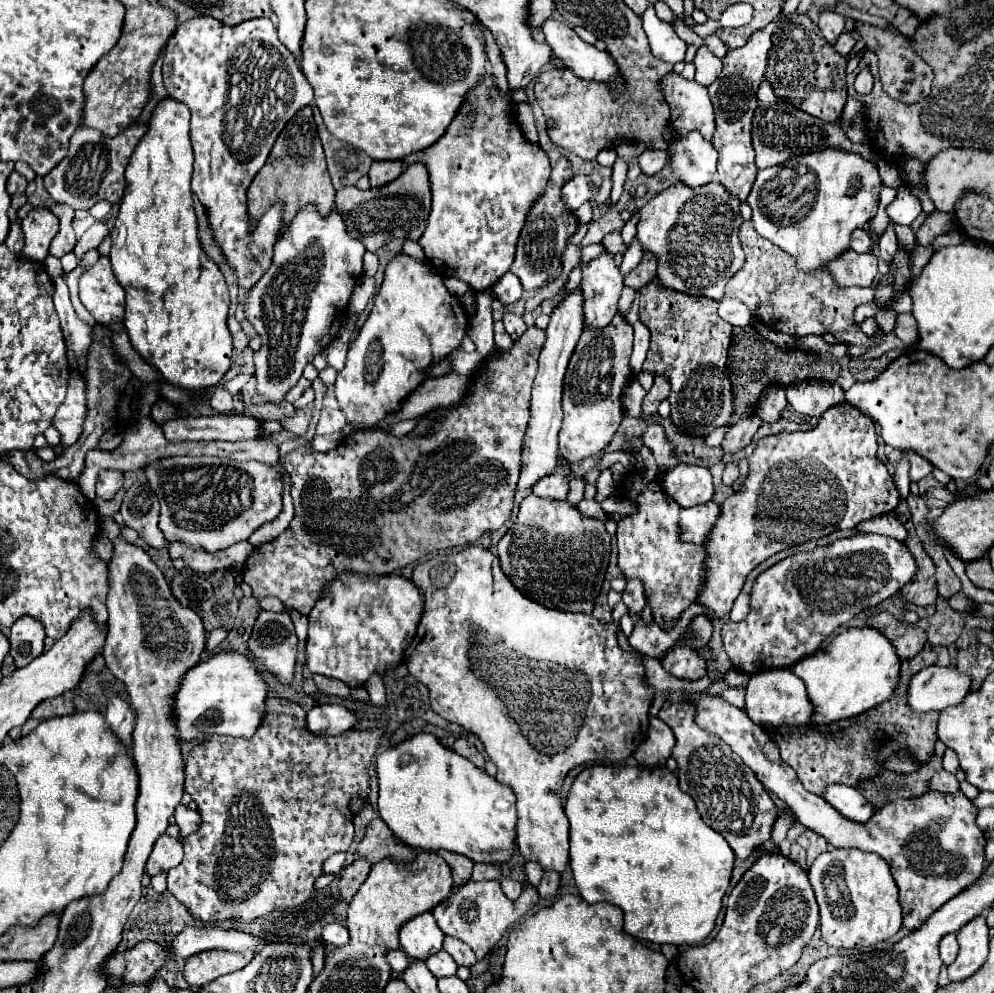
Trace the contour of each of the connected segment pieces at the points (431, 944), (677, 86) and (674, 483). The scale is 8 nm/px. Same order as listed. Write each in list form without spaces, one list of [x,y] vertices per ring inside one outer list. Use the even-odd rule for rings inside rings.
[[[422,913],[400,927],[400,949],[414,959],[428,959],[442,949],[444,933],[430,913]]]
[[[668,73],[662,79],[662,93],[670,105],[670,125],[682,133],[698,129],[704,139],[712,139],[714,133],[714,107],[708,97],[708,89],[700,83],[684,79],[678,73]]]
[[[680,463],[672,471],[668,471],[664,479],[664,489],[682,507],[694,507],[700,503],[708,503],[714,495],[712,473],[708,467],[702,467],[702,465]]]

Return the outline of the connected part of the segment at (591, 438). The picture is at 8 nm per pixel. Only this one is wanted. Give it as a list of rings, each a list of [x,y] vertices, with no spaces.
[[[614,315],[610,325],[604,331],[596,331],[596,327],[586,327],[582,331],[582,337],[572,353],[572,359],[570,359],[570,365],[568,365],[568,371],[564,377],[564,393],[562,393],[564,421],[562,421],[562,429],[558,433],[558,443],[560,443],[560,457],[566,463],[576,463],[580,459],[592,457],[612,441],[612,437],[624,417],[622,389],[624,389],[624,383],[628,383],[628,379],[632,375],[630,353],[632,353],[632,325],[622,315]]]

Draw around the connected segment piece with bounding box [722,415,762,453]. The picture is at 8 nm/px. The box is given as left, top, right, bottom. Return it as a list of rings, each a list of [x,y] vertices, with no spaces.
[[[750,415],[750,417],[744,417],[740,419],[736,425],[732,425],[722,441],[722,447],[726,453],[736,453],[738,449],[742,447],[748,447],[752,443],[752,437],[754,433],[758,431],[760,427],[760,417],[758,415]]]

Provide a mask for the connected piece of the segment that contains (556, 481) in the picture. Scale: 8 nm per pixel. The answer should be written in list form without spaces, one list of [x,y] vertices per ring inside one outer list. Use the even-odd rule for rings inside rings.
[[[552,473],[552,475],[546,475],[544,479],[540,479],[536,485],[534,485],[534,495],[538,497],[546,497],[546,499],[556,499],[556,501],[562,501],[562,487],[568,495],[568,479],[566,475],[560,475],[560,473]],[[562,479],[566,481],[566,487],[562,485]]]

